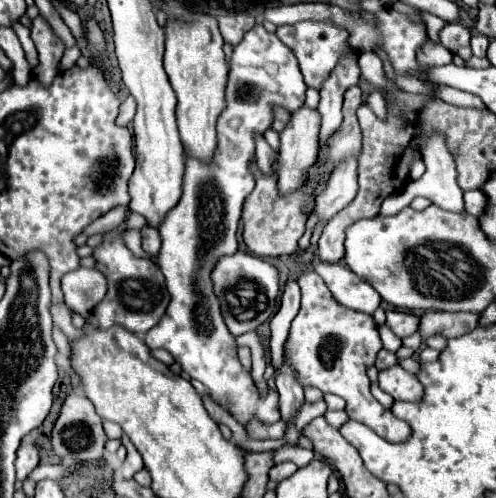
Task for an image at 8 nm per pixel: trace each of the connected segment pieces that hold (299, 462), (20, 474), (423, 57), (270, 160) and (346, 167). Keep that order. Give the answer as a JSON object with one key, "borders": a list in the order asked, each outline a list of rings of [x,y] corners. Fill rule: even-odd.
{"borders":[[[[281,447],[275,450],[273,455],[275,464],[279,464],[284,461],[292,461],[299,468],[309,464],[313,458],[313,450],[302,447]]],[[[22,442],[16,458],[16,478],[24,480],[34,466],[38,466],[38,450],[32,442]]],[[[430,40],[424,44],[424,48],[418,52],[418,60],[424,66],[442,66],[452,62],[452,52],[444,46],[434,46]]],[[[255,135],[256,144],[256,160],[258,167],[265,174],[271,174],[273,170],[273,164],[278,158],[278,154],[267,144],[263,136]]],[[[346,158],[330,176],[326,190],[316,200],[318,222],[328,222],[334,214],[346,208],[358,192],[356,186],[356,158]]]]}

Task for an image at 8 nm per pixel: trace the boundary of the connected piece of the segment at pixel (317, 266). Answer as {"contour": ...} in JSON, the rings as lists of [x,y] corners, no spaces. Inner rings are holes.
{"contour":[[[318,260],[312,262],[310,266],[318,276],[322,276],[322,280],[326,282],[330,292],[342,306],[350,310],[374,314],[374,310],[380,304],[380,294],[366,280],[358,278],[354,272],[350,272],[350,268],[338,262],[330,264]]]}

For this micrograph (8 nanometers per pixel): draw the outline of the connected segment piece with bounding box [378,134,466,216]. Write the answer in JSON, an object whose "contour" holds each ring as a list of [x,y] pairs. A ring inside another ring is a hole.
{"contour":[[[432,134],[432,136],[430,136],[430,140],[426,142],[426,146],[424,146],[424,150],[422,150],[422,158],[424,158],[424,164],[426,164],[424,176],[422,176],[420,180],[408,182],[408,186],[406,186],[400,194],[388,196],[388,198],[382,202],[378,216],[394,216],[394,214],[398,214],[402,208],[410,206],[410,202],[412,202],[416,196],[428,198],[432,204],[440,206],[442,210],[450,210],[450,212],[456,212],[456,214],[466,214],[462,190],[460,190],[458,184],[456,184],[454,158],[452,158],[452,154],[448,152],[448,148],[446,148],[446,144],[444,144],[444,140],[442,140],[440,134]]]}

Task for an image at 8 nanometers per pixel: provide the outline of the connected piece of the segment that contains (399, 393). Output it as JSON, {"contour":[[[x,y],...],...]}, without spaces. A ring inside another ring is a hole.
{"contour":[[[392,366],[382,370],[378,380],[380,380],[380,388],[388,392],[394,400],[418,402],[424,396],[424,388],[416,378],[416,374],[404,370],[402,366]]]}

